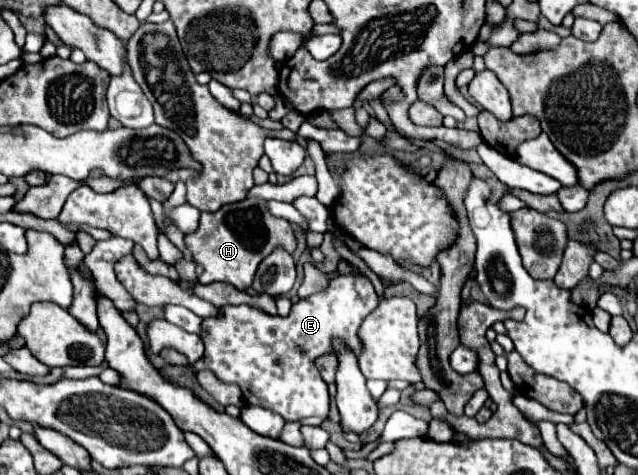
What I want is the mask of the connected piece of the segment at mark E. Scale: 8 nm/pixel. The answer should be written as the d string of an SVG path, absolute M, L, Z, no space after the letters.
M336 276L326 292L308 296L304 300L298 300L292 304L292 310L288 316L268 316L266 312L258 312L260 308L248 308L244 304L228 304L228 308L220 308L220 316L216 320L202 320L204 336L204 356L188 366L164 366L158 368L158 372L170 382L180 388L192 390L192 384L196 380L196 374L200 370L210 370L216 374L218 380L236 384L242 390L244 404L252 406L262 406L268 408L276 414L280 414L284 420L300 420L308 416L318 416L322 420L328 418L328 408L330 408L330 396L328 396L328 386L324 384L320 372L314 366L314 360L324 354L334 354L334 340L342 340L346 348L350 348L356 356L360 354L360 338L356 336L360 324L364 322L364 316L376 308L378 296L374 292L372 282L366 276Z

